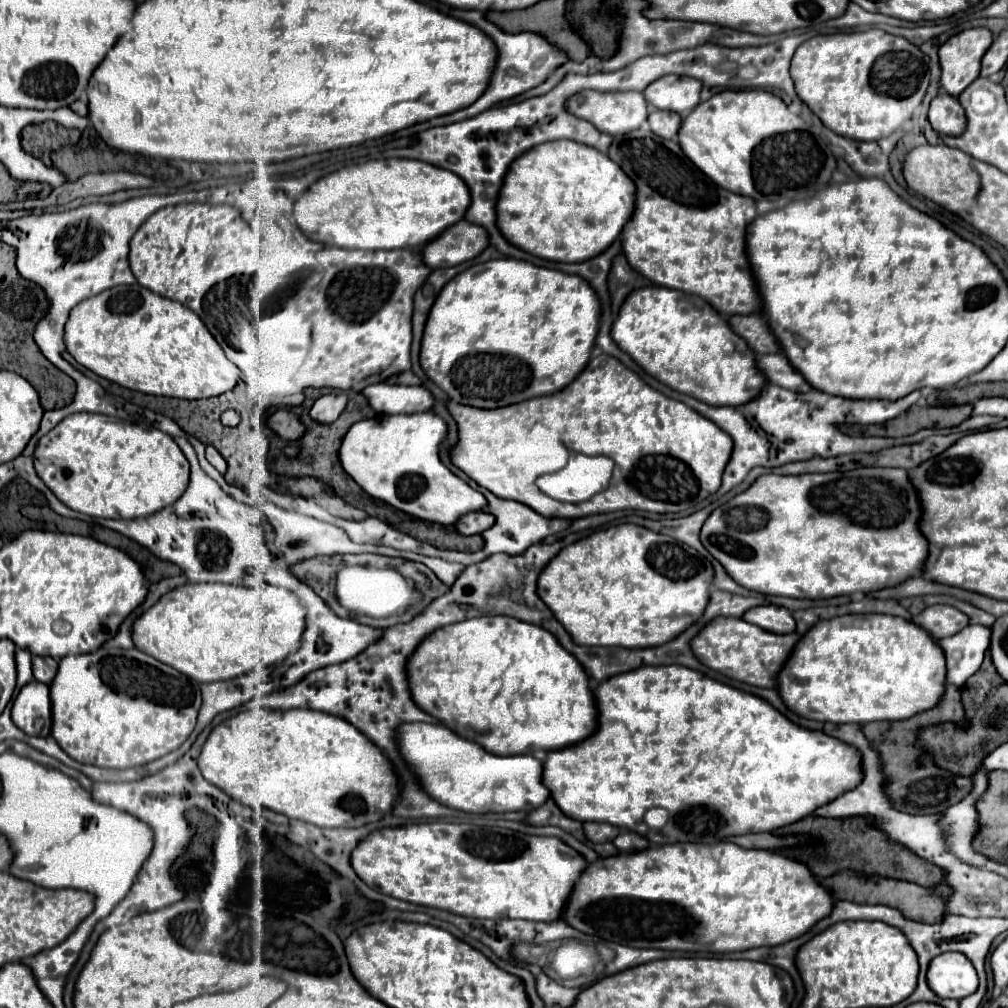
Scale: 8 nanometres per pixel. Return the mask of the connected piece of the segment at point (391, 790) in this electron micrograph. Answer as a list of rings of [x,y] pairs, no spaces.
[[[255,707],[237,713],[211,731],[199,755],[199,769],[209,783],[221,787],[243,805],[261,803],[267,809],[317,827],[363,827],[391,815],[401,799],[399,777],[387,755],[345,719],[311,709],[267,711]]]

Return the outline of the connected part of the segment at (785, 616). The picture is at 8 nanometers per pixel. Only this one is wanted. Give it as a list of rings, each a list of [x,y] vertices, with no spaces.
[[[761,605],[749,609],[743,619],[747,623],[753,623],[765,631],[773,633],[793,633],[795,631],[795,619],[789,609],[779,605]]]

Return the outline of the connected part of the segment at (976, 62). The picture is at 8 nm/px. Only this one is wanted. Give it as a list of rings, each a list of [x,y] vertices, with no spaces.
[[[967,29],[951,39],[947,39],[939,47],[941,61],[941,91],[959,97],[963,89],[979,77],[981,57],[989,49],[993,37],[989,29]]]

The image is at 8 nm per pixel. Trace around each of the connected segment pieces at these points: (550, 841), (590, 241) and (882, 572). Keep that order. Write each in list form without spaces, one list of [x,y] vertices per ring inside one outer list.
[[[421,823],[395,829],[373,831],[351,853],[355,873],[369,885],[381,889],[401,901],[415,905],[445,909],[455,915],[479,919],[527,919],[527,921],[559,921],[559,911],[575,887],[575,879],[587,869],[581,853],[565,845],[557,837],[535,837],[513,833],[501,827],[477,827],[469,823]]]
[[[549,141],[533,147],[515,163],[503,179],[497,201],[497,225],[503,237],[515,247],[549,261],[577,263],[601,255],[623,231],[629,217],[635,213],[635,183],[623,175],[623,169],[593,147],[577,141]]]
[[[859,467],[853,471],[831,471],[831,473],[809,473],[809,475],[761,475],[747,491],[739,493],[725,505],[717,507],[701,529],[701,543],[705,549],[727,569],[727,573],[743,587],[763,593],[763,595],[779,595],[793,599],[829,599],[851,593],[873,593],[887,587],[897,587],[911,579],[915,573],[923,571],[923,565],[929,555],[929,539],[921,531],[923,509],[919,503],[919,493],[911,483],[911,477],[903,469],[893,467]]]

